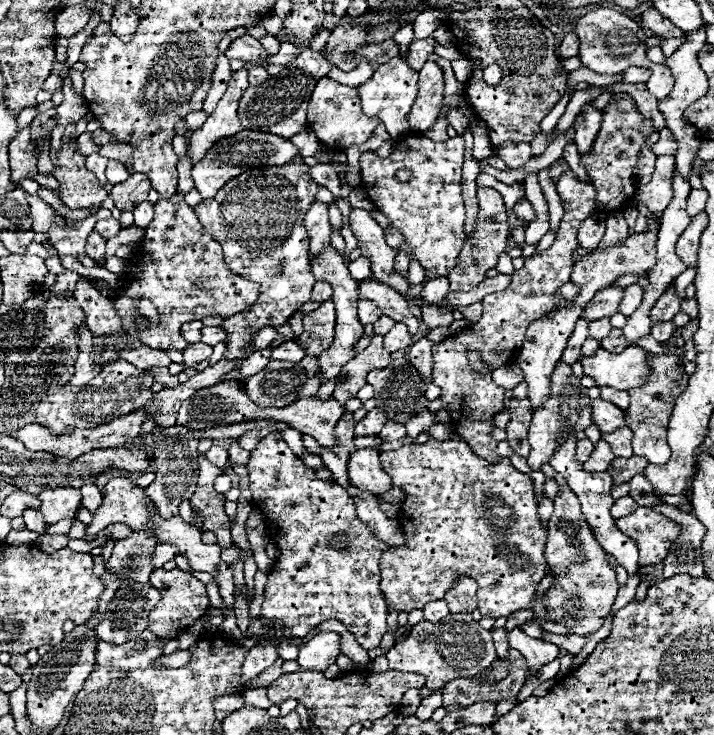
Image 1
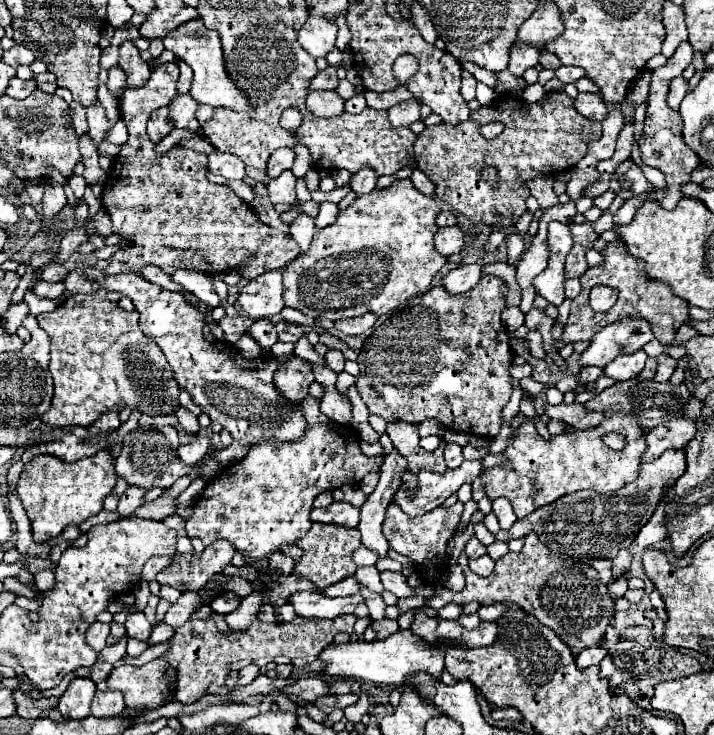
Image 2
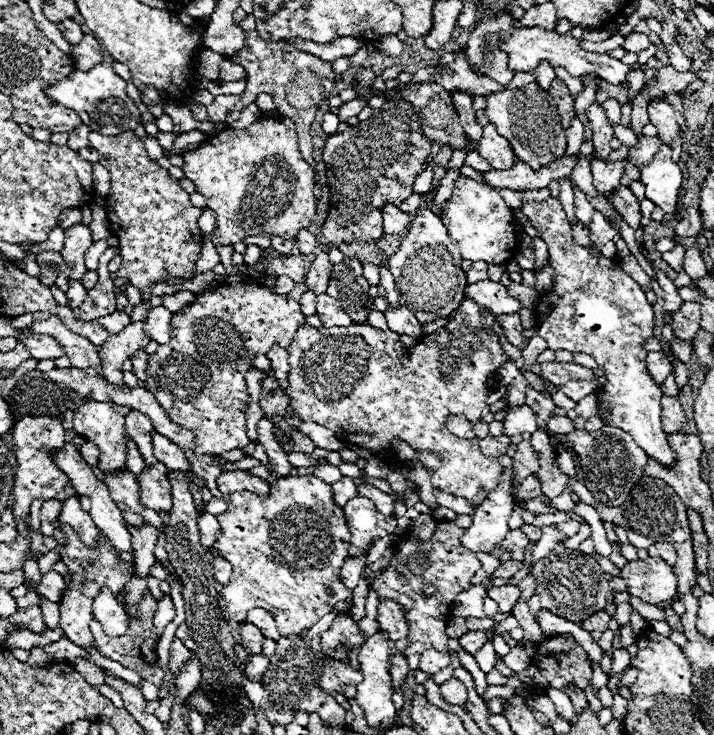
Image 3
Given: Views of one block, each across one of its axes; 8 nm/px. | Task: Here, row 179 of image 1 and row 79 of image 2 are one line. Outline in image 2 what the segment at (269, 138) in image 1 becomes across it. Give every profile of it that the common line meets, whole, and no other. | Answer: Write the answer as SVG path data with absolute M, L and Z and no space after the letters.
M202 18L190 20L190 22L170 30L164 36L164 48L172 50L176 54L176 58L184 60L194 70L194 80L192 80L190 94L200 104L210 104L214 108L228 108L232 112L248 114L250 118L256 116L256 106L252 104L252 100L236 86L236 82L226 72L226 62L224 62L224 50L222 50L220 34L216 30L208 30L204 26Z

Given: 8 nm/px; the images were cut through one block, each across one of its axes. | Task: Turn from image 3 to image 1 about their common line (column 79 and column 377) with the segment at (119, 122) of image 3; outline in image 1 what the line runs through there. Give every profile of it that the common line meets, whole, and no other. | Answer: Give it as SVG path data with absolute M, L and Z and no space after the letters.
M396 56L396 58L388 60L386 64L382 64L368 82L360 84L358 96L362 100L364 114L366 116L378 116L394 140L398 140L400 136L404 136L410 130L406 116L408 116L408 112L410 112L410 108L418 96L418 84L416 82L418 82L418 74L408 66L406 60Z

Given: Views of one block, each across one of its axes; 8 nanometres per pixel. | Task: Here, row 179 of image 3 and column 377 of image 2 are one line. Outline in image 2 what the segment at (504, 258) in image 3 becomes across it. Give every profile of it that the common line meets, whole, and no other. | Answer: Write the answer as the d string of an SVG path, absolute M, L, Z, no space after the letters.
M308 396L300 404L300 412L304 414L308 426L300 440L280 442L270 438L266 442L254 444L248 454L236 462L226 466L218 478L206 484L200 500L194 506L194 514L186 520L186 534L190 538L200 538L204 544L212 544L214 540L228 540L236 546L238 552L246 556L246 560L262 560L276 552L282 544L294 544L310 530L310 510L312 500L328 490L336 490L344 484L358 484L364 474L378 470L382 458L368 458L360 452L358 434L352 426L340 426L326 418L320 412L320 400Z

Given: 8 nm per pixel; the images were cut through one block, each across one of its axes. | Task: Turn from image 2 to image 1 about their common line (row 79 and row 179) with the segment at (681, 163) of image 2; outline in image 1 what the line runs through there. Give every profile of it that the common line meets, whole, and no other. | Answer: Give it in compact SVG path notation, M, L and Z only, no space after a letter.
M658 156L652 180L636 190L636 198L642 204L646 204L646 208L654 214L662 214L664 208L672 200L674 168L676 168L676 158L674 156Z

